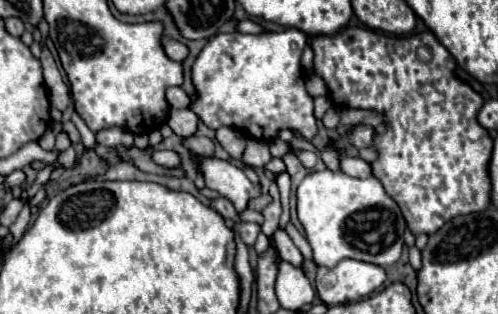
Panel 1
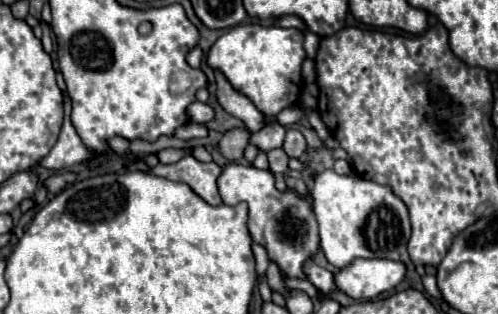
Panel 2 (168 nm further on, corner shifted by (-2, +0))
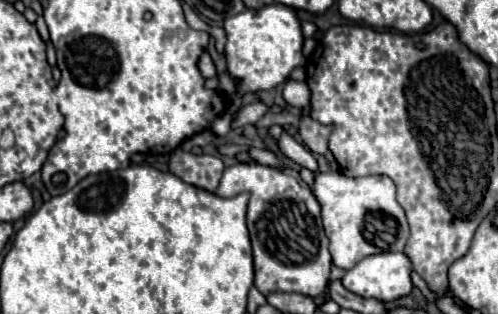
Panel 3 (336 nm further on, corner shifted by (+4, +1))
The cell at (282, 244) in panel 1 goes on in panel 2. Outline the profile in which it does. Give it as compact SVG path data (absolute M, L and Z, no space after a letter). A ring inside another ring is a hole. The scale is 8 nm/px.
M307 263L305 265L305 273L307 273L307 277L309 277L309 281L319 289L319 291L325 291L325 293L329 293L329 291L337 291L337 287L335 287L335 275L331 273L331 271L327 271L327 269L321 269L317 263Z

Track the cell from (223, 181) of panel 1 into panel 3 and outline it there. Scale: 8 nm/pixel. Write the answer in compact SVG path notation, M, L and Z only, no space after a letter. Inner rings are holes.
M233 164L225 168L223 178L217 188L217 196L231 198L241 192L249 192L249 210L247 210L247 228L253 246L253 260L255 260L255 286L261 294L269 292L299 292L307 296L321 296L325 294L325 286L329 282L331 270L331 254L327 250L329 240L325 238L321 226L321 208L317 206L317 198L309 188L303 188L293 176L283 174L281 170L261 166L261 164Z

